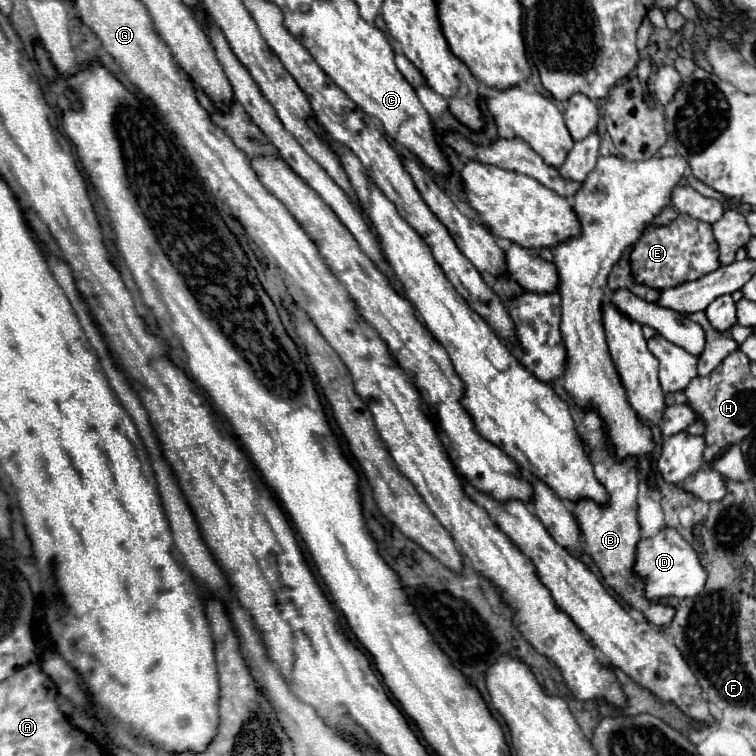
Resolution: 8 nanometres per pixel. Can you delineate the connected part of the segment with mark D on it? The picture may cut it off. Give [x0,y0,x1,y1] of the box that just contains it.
[634,527,706,601]

